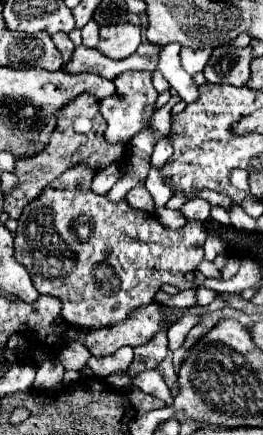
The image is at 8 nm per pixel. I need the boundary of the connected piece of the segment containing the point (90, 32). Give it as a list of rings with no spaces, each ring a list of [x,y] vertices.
[[[90,21],[84,29],[82,29],[82,45],[88,49],[96,49],[98,45],[98,27],[94,21]]]

